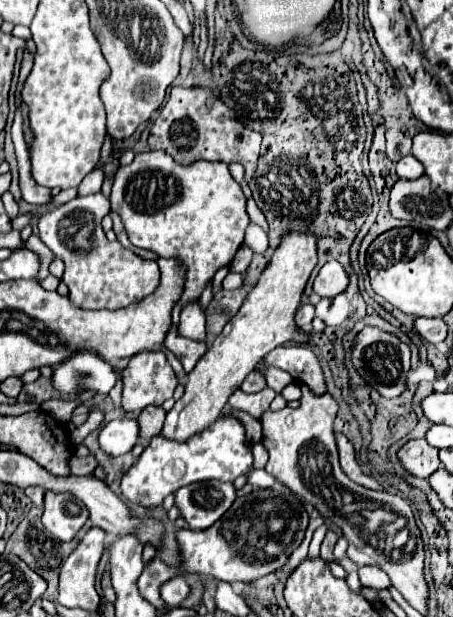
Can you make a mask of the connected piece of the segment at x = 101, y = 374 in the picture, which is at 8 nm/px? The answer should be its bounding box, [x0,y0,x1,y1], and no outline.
[50,349,116,395]

